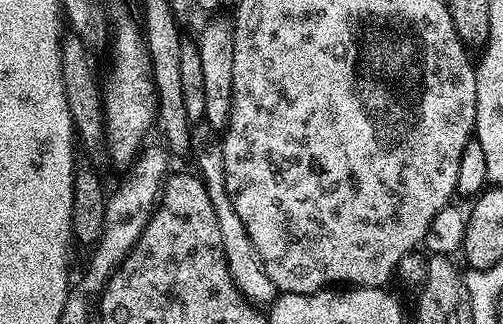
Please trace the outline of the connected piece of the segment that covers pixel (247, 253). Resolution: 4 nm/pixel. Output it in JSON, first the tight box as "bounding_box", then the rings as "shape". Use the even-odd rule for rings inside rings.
{"bounding_box":[191,119,278,304],"shape":[[[205,119],[193,123],[191,128],[191,157],[196,160],[195,169],[199,174],[201,182],[210,196],[210,202],[214,207],[215,216],[218,219],[219,232],[222,233],[223,251],[226,252],[227,266],[230,268],[231,278],[236,287],[243,292],[244,297],[256,304],[271,303],[278,294],[276,285],[266,276],[265,270],[260,262],[257,250],[246,232],[245,224],[234,210],[234,204],[230,201],[229,193],[225,186],[225,161],[221,146],[221,133],[213,128]]]}

